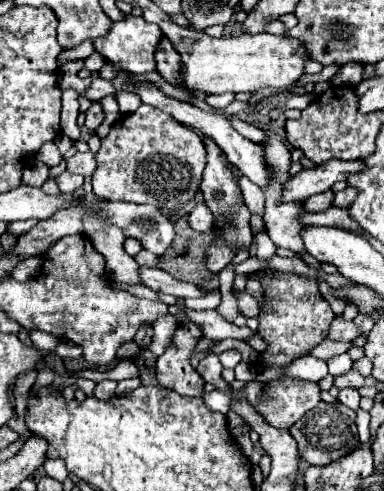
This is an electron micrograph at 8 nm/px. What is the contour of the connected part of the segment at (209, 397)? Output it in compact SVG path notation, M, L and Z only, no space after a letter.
M206 392L206 394L202 394L202 400L204 400L204 404L206 404L208 408L226 414L226 412L230 410L232 396L230 396L230 394L220 394L220 392Z

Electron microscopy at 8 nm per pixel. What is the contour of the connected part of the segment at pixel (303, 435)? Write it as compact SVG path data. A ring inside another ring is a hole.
M320 402L312 412L308 412L308 416L302 416L290 428L290 434L298 442L300 456L314 466L326 466L334 460L340 460L342 456L354 452L360 446L358 428L356 428L356 410L344 406L342 402L336 404Z

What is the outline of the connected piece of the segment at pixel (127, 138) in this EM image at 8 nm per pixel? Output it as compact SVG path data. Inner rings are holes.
M142 104L134 114L124 114L114 122L110 134L102 140L102 146L96 152L96 162L98 170L92 174L92 188L98 198L110 202L152 204L174 214L186 202L194 200L196 192L200 190L202 172L206 168L206 150L202 138L190 126L180 124L176 118L160 112L158 108Z

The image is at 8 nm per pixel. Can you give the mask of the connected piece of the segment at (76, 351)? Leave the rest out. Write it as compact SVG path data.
M60 340L60 344L56 348L55 353L61 358L75 359L83 355L83 349L71 341Z

